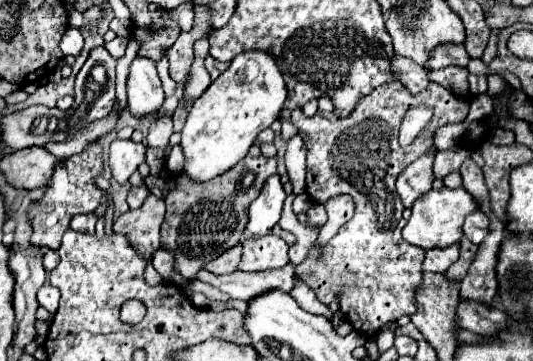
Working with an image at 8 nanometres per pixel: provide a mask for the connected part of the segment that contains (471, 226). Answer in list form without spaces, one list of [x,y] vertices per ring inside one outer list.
[[[482,211],[466,215],[462,231],[464,231],[464,237],[468,241],[472,241],[474,245],[478,245],[488,235],[488,217]]]

